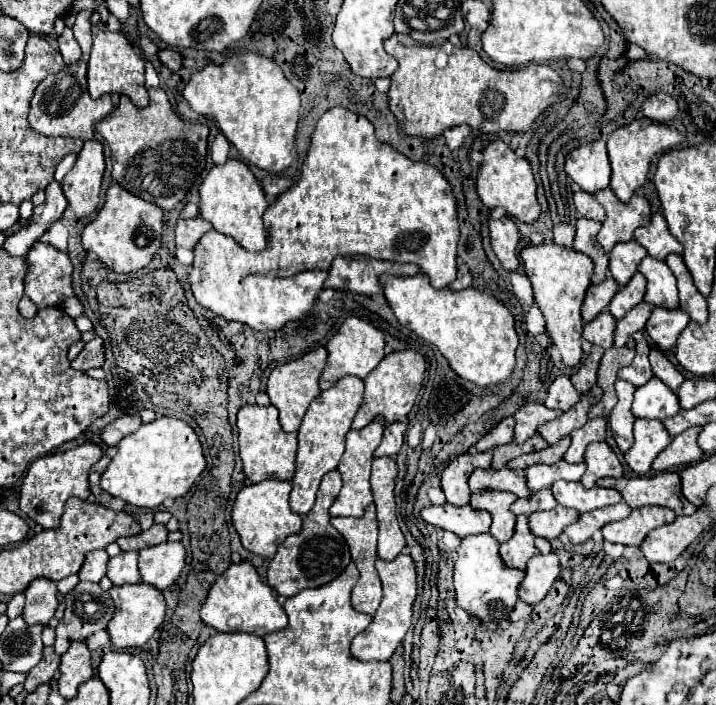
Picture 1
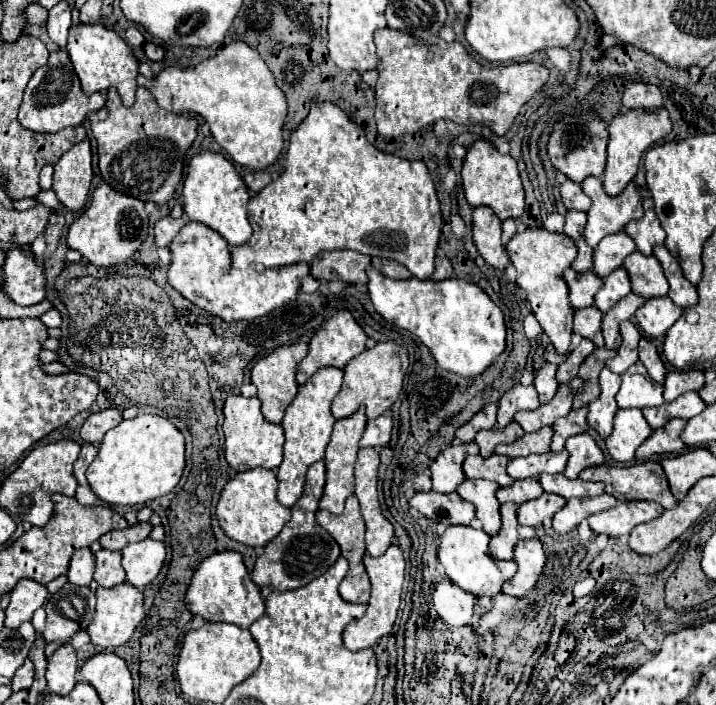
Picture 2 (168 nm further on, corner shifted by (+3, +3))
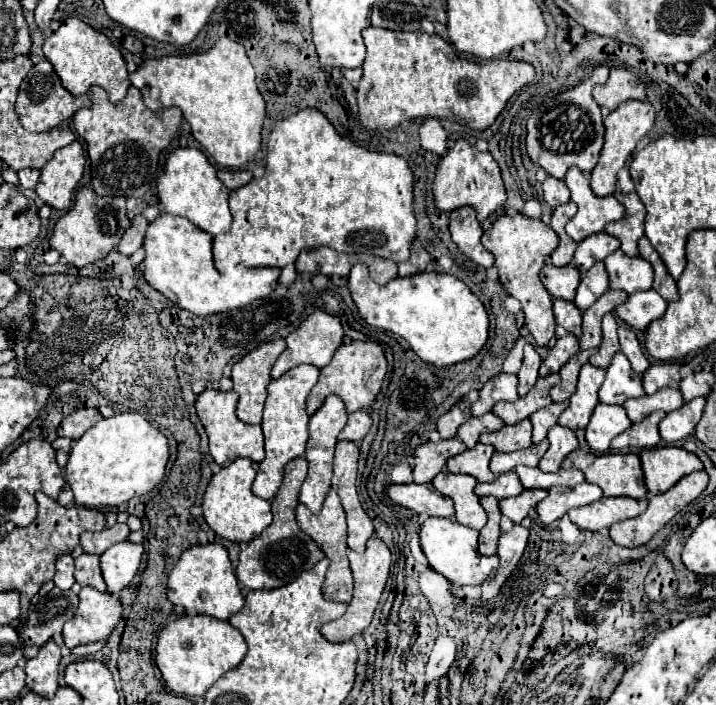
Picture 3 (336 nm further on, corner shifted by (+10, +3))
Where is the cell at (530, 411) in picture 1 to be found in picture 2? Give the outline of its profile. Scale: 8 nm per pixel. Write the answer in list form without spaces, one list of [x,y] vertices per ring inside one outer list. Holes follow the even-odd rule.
[[[516,384],[498,402],[496,428],[504,428],[508,422],[512,422],[514,414],[518,410],[534,410],[538,406],[540,406],[540,400],[538,400],[536,388],[534,386],[520,386],[520,384]]]

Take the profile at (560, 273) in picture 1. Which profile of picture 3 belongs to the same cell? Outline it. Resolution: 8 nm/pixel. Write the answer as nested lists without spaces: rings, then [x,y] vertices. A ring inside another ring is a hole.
[[[523,214],[517,216],[499,216],[493,226],[483,234],[481,244],[495,256],[495,266],[499,270],[499,280],[509,290],[513,298],[517,298],[523,306],[525,326],[533,334],[539,346],[547,346],[551,338],[555,338],[555,314],[553,314],[553,296],[543,286],[539,272],[547,264],[547,258],[553,254],[553,248],[559,246],[559,236],[551,226],[541,220],[531,220]]]

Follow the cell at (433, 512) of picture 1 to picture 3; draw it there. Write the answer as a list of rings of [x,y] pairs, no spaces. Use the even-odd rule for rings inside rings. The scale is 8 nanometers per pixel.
[[[391,484],[387,488],[387,496],[401,506],[407,506],[419,518],[453,518],[455,508],[453,500],[441,496],[433,484]]]

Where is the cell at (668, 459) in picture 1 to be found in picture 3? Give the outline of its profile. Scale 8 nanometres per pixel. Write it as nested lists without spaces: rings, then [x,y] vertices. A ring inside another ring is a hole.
[[[653,412],[649,414],[641,424],[633,424],[629,432],[623,432],[613,440],[613,452],[635,452],[637,450],[651,450],[661,444],[659,434],[659,422],[663,420],[665,412]]]

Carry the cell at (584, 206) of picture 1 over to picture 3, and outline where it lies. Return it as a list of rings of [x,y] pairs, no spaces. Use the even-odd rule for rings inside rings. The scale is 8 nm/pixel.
[[[549,176],[549,178],[543,182],[543,198],[545,198],[545,202],[547,202],[551,208],[555,208],[555,206],[559,206],[559,204],[569,202],[571,192],[569,192],[569,188],[563,184],[563,180],[557,180],[557,178],[551,178],[551,176]]]

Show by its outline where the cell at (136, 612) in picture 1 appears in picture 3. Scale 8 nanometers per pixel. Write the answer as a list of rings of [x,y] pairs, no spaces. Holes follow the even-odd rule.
[[[85,586],[79,592],[79,608],[75,616],[63,626],[65,646],[75,648],[79,644],[107,640],[115,626],[121,622],[121,614],[123,604],[119,596]]]

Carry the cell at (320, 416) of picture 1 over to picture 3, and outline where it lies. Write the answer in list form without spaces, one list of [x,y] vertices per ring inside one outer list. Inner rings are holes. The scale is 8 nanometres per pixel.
[[[305,364],[305,366],[297,366],[289,370],[285,376],[281,376],[279,380],[273,380],[273,384],[269,386],[269,400],[265,404],[263,424],[261,424],[265,434],[267,454],[265,454],[265,460],[259,462],[259,474],[257,474],[257,480],[253,482],[253,492],[259,498],[273,500],[273,496],[283,484],[287,462],[305,454],[305,446],[309,440],[309,414],[305,406],[307,406],[307,396],[311,394],[313,386],[319,380],[319,374],[321,374],[321,368]]]

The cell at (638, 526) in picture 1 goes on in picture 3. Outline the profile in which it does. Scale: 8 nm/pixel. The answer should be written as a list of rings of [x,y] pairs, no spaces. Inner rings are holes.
[[[601,498],[597,504],[573,508],[567,516],[581,530],[609,530],[613,524],[635,518],[647,510],[647,498]]]

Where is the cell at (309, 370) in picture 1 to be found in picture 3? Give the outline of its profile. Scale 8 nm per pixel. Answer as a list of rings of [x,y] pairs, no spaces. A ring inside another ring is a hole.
[[[273,340],[243,356],[231,370],[235,392],[239,394],[237,416],[245,424],[261,424],[267,388],[271,384],[271,368],[285,352],[285,340]]]

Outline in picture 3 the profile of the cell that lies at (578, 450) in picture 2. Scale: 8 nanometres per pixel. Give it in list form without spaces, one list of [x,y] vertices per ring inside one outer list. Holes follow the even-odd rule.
[[[557,426],[549,430],[549,452],[545,452],[539,468],[545,472],[557,472],[557,468],[561,468],[561,462],[565,460],[565,456],[569,456],[573,450],[579,448],[579,440],[575,436],[575,432],[571,428],[565,426]]]

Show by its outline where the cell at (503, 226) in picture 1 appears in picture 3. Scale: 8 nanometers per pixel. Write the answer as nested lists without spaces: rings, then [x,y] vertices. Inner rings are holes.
[[[469,206],[457,208],[449,214],[449,230],[453,242],[459,246],[459,250],[469,256],[473,262],[477,262],[483,268],[491,268],[495,264],[493,256],[483,248],[481,236],[483,228],[477,220],[477,212]]]

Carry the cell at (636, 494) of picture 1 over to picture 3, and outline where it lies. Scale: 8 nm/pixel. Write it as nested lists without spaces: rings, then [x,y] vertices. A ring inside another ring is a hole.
[[[583,450],[571,452],[563,460],[563,468],[579,468],[585,474],[585,480],[591,484],[597,484],[605,496],[629,496],[629,498],[647,498],[647,486],[645,486],[645,474],[641,470],[641,458],[637,454],[589,454]]]

